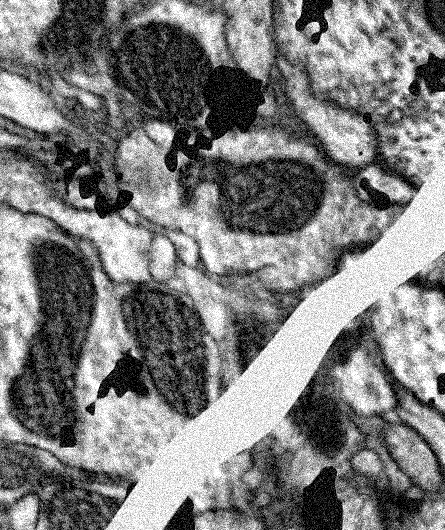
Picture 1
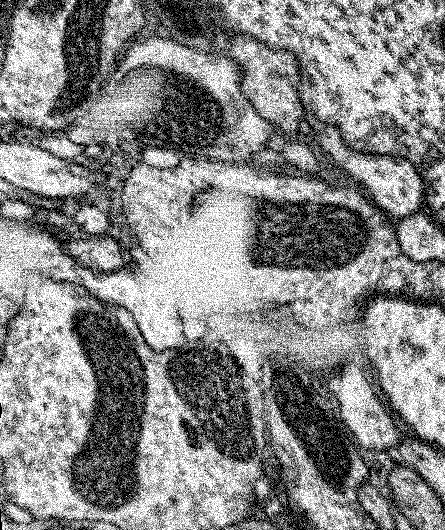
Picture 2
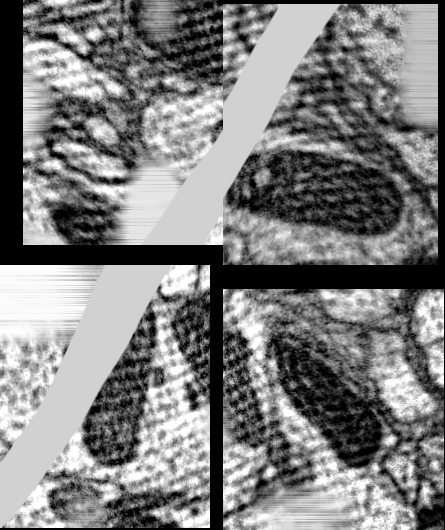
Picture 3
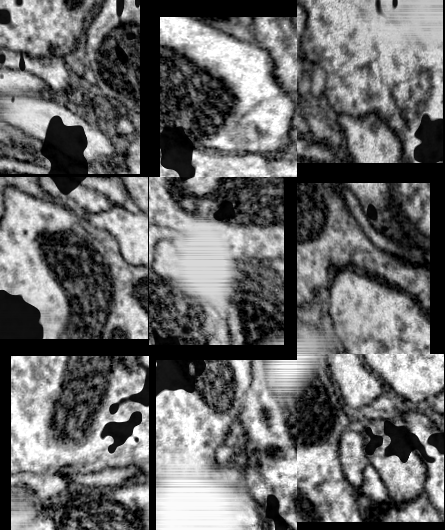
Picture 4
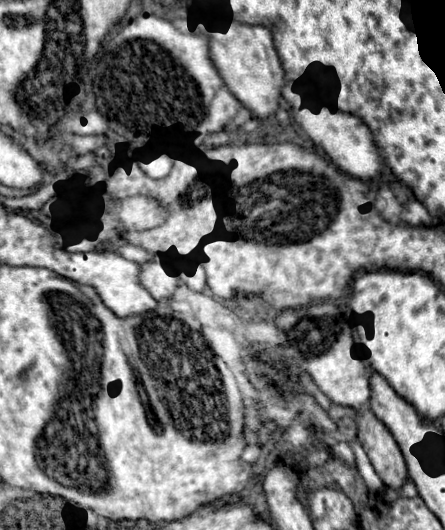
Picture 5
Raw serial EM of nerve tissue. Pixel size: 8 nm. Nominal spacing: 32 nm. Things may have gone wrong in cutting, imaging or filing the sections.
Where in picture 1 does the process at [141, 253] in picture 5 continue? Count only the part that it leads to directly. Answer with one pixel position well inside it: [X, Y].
[130, 216]

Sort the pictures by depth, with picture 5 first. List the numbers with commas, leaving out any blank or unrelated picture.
5, 1, 2, 3, 4

